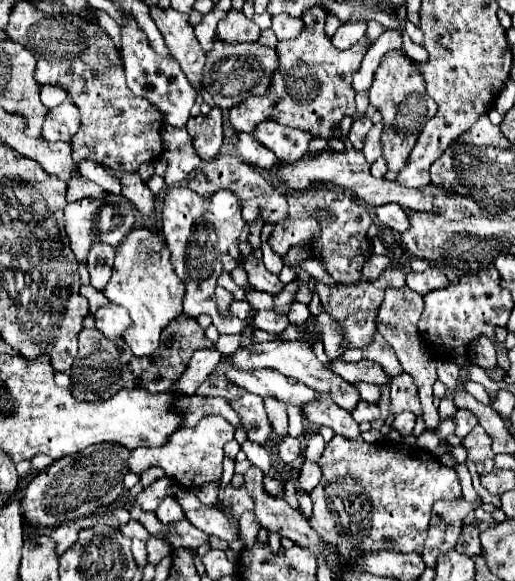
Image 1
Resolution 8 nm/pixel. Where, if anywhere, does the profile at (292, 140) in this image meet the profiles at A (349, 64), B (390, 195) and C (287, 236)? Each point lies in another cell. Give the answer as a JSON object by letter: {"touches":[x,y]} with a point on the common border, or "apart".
{"A":{"touches":[283,125]},"B":{"touches":[294,162]},"C":"apart"}

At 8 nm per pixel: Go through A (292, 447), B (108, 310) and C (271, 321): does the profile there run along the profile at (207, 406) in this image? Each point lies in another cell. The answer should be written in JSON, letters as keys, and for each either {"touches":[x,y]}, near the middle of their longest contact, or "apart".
{"A":"apart","B":"apart","C":"apart"}

